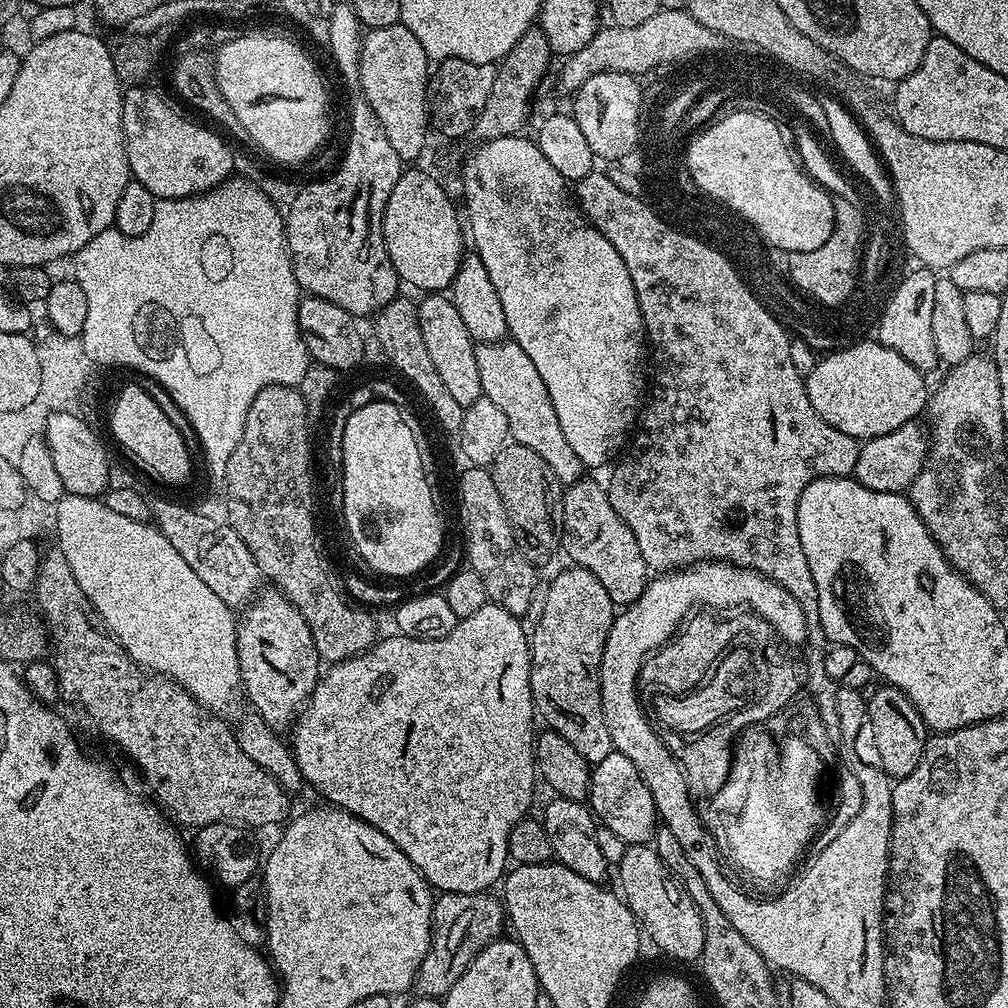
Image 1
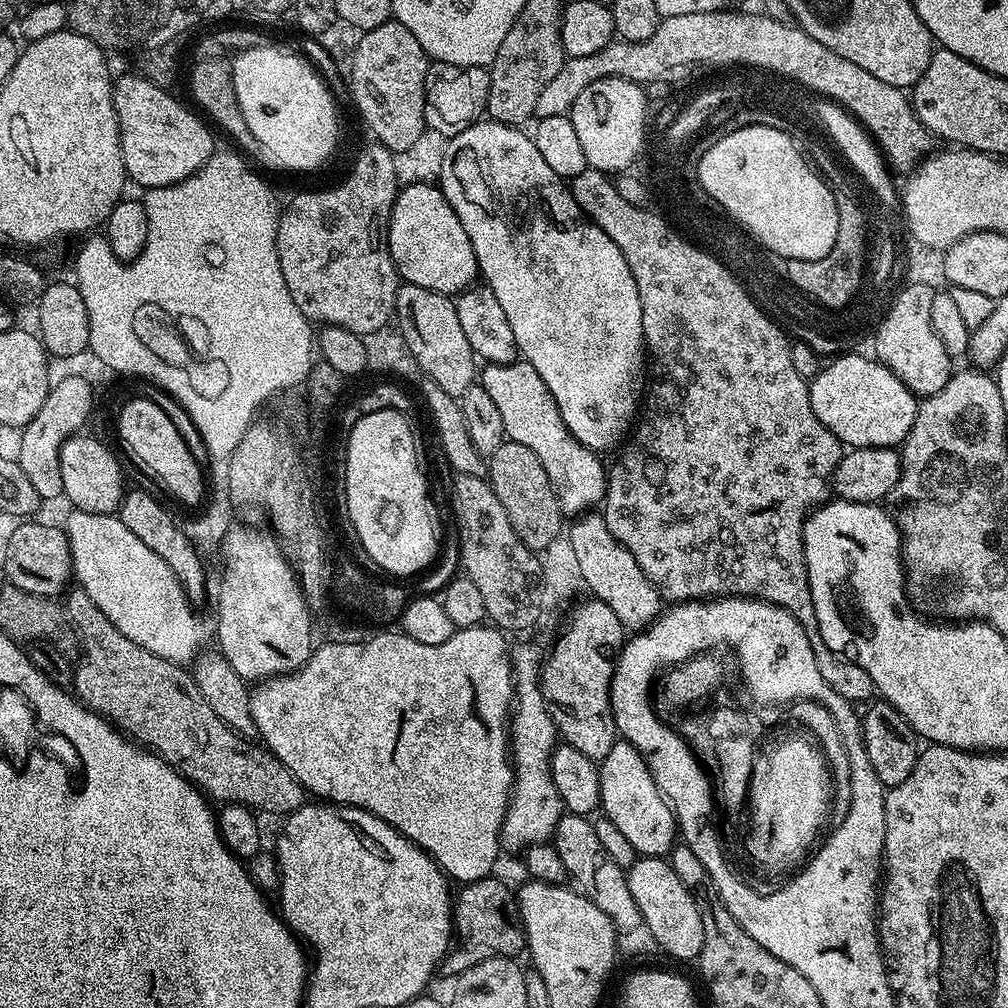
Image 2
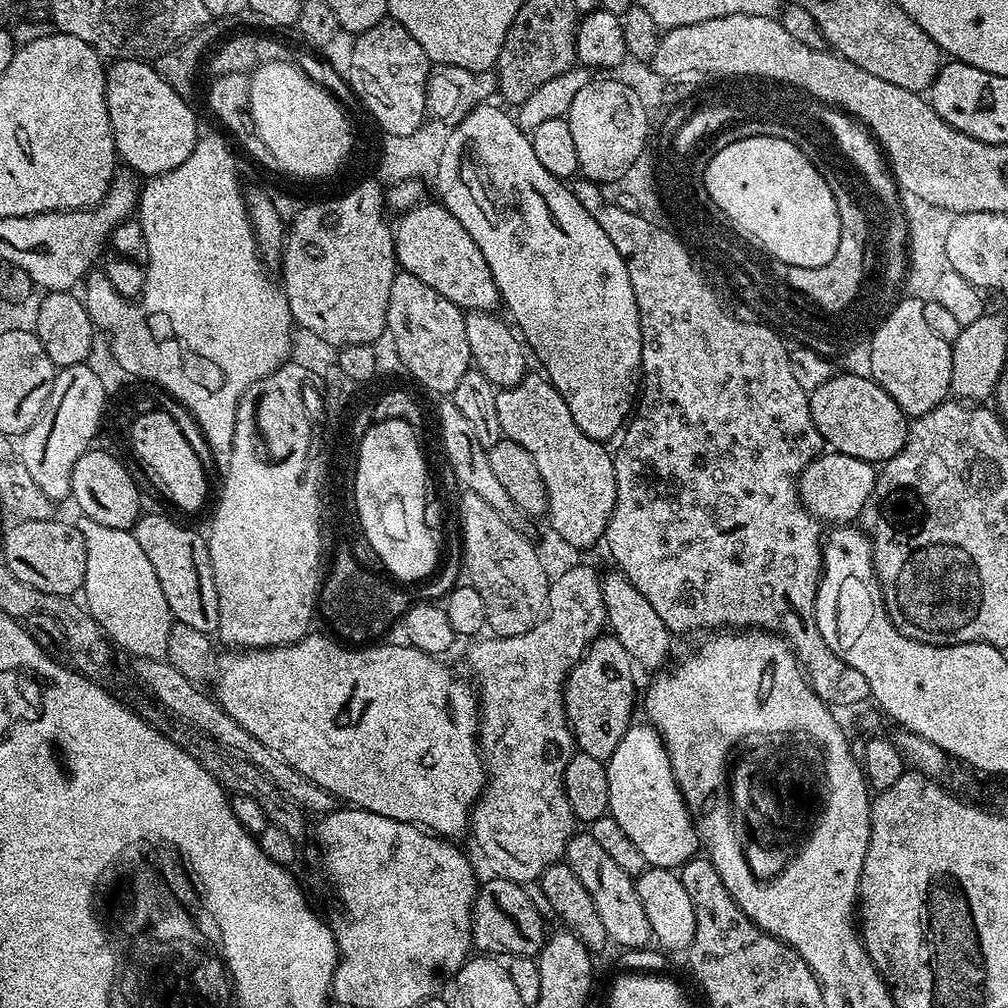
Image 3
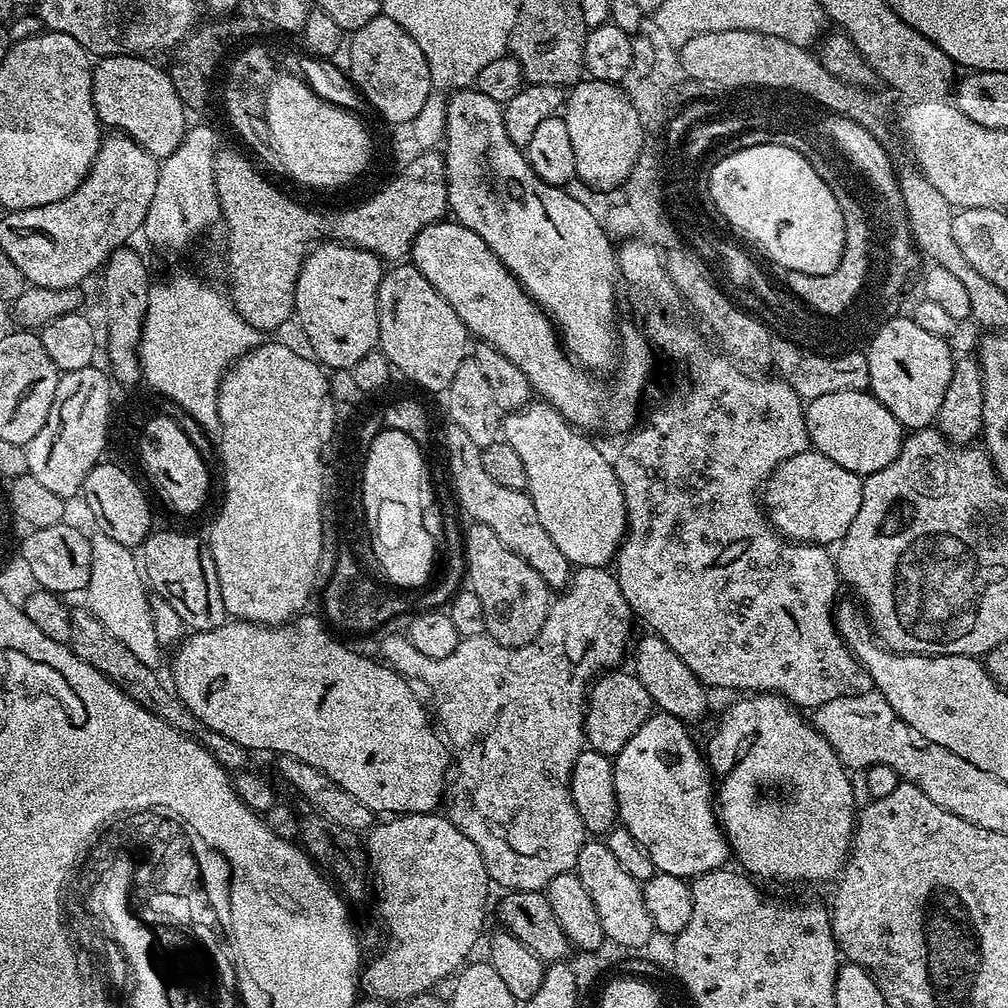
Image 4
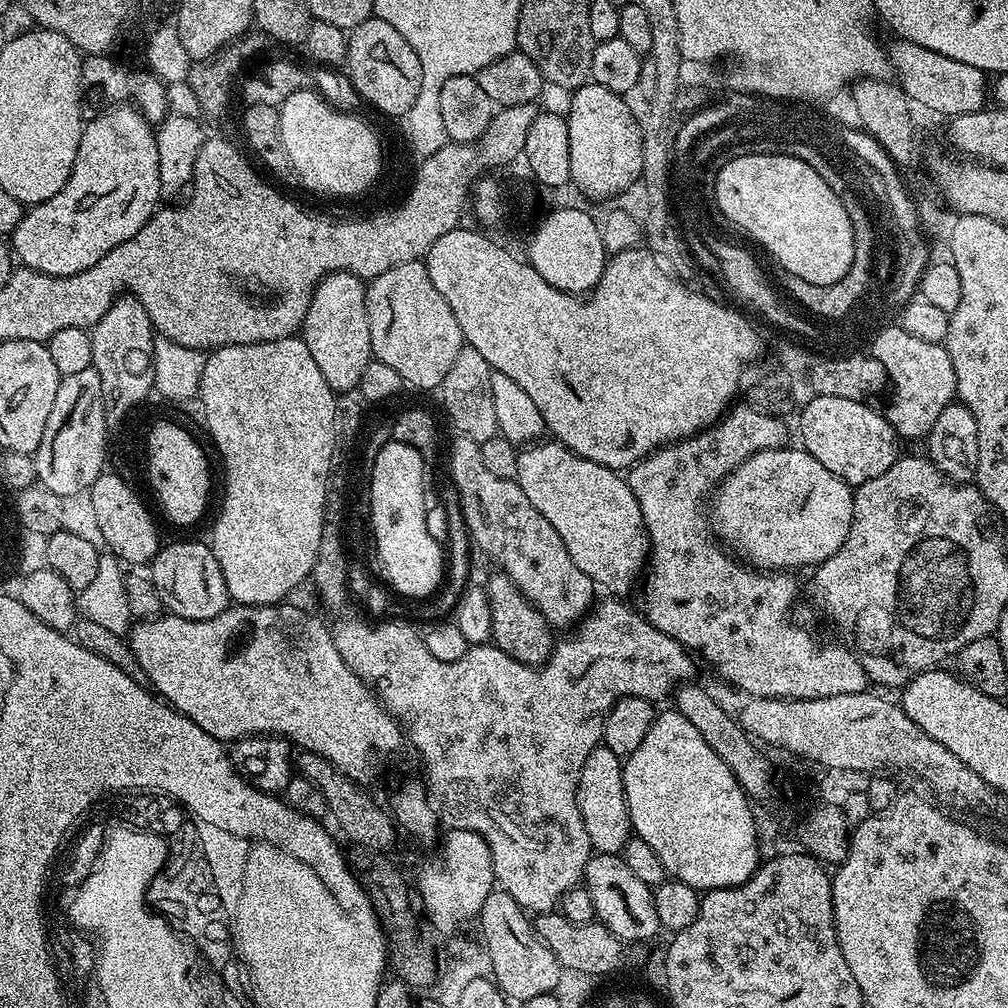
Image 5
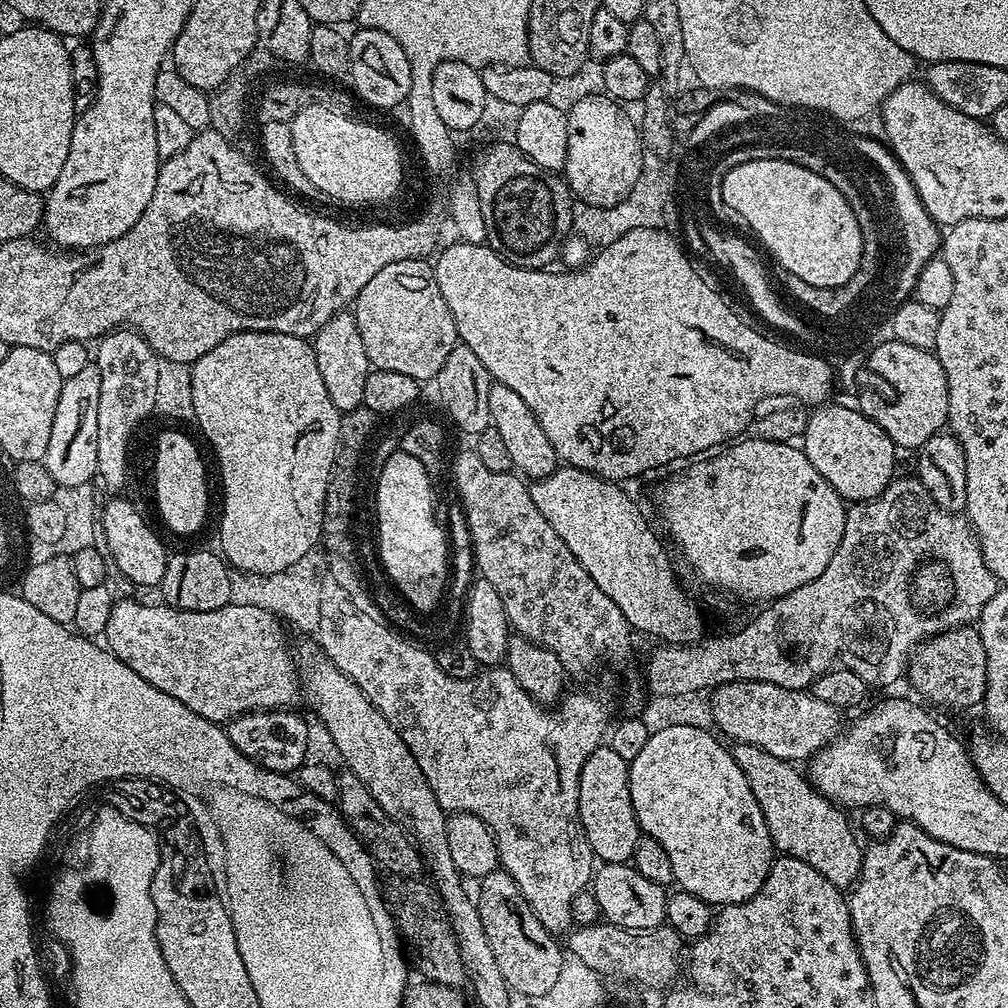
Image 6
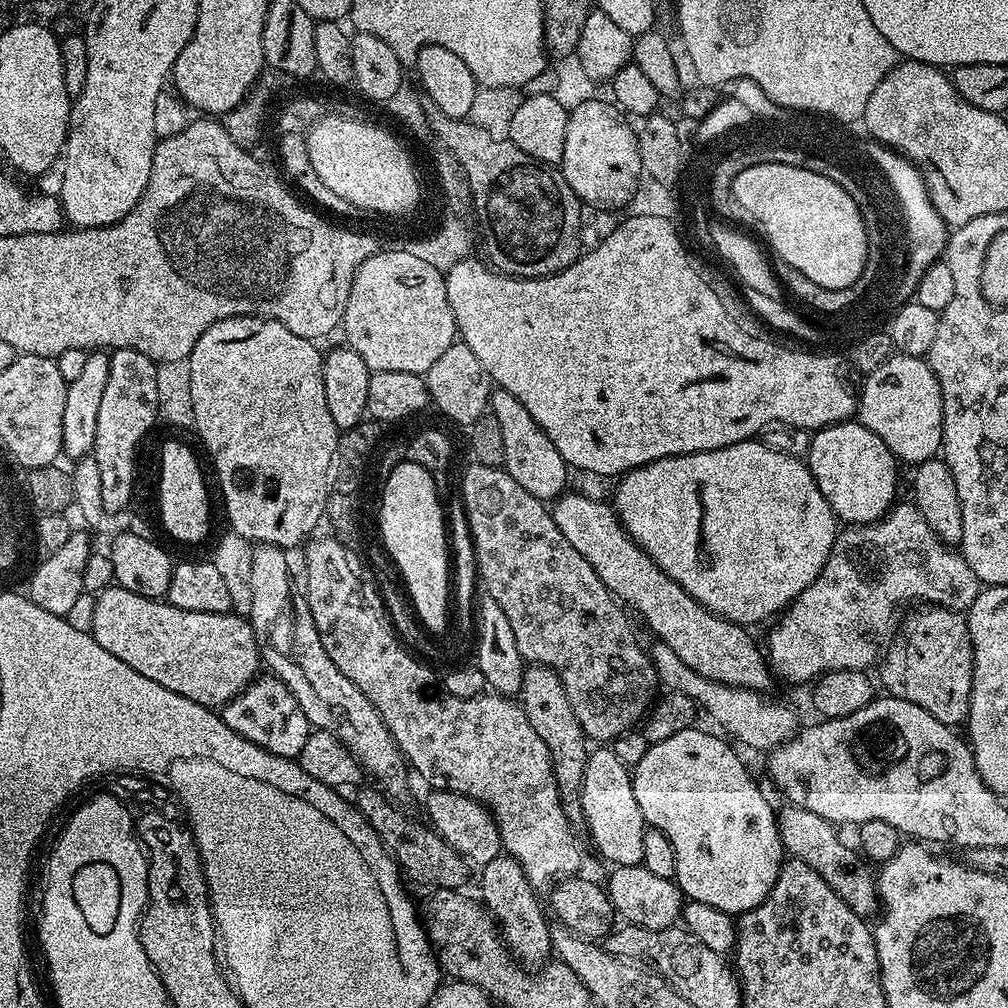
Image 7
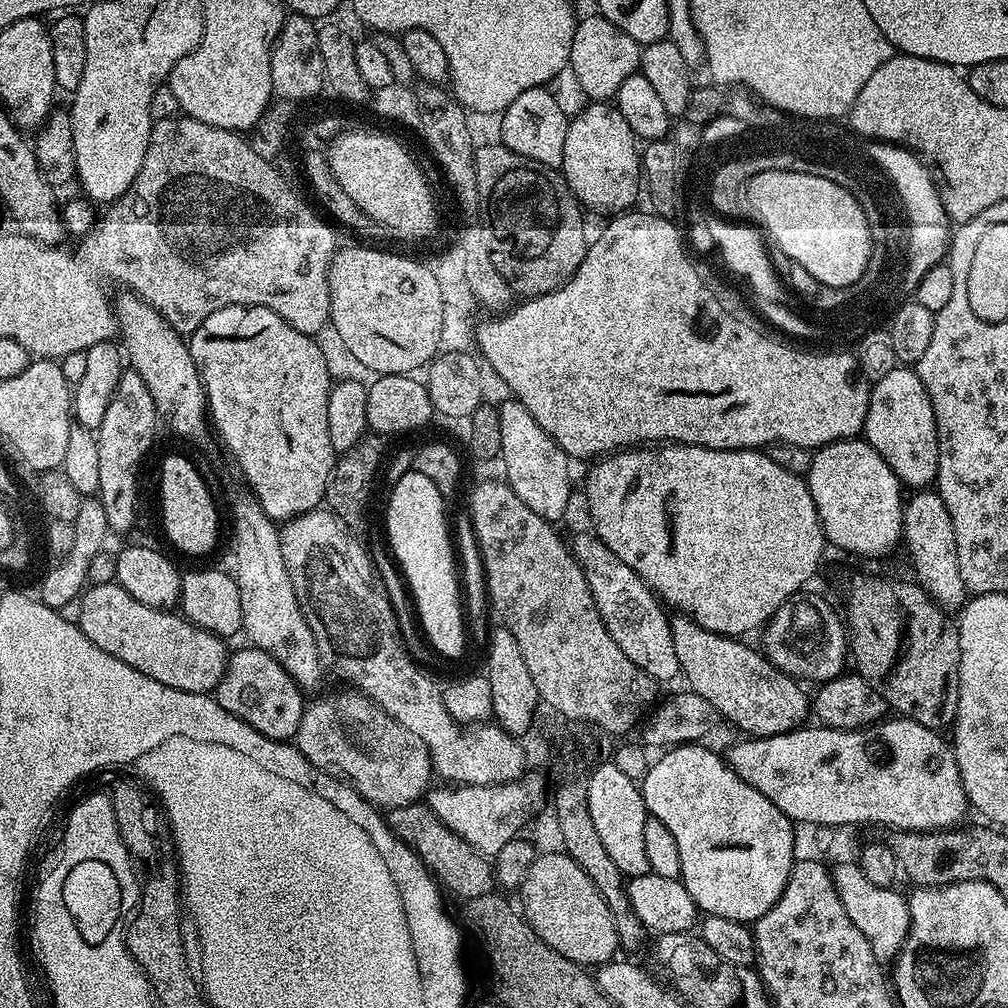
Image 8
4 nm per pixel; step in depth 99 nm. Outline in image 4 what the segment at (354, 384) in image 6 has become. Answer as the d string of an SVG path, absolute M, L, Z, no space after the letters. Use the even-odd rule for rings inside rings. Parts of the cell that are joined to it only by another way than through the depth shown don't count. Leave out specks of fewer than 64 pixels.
M321 242L312 251L308 253L308 257L304 260L304 265L300 267L298 274L298 282L296 283L296 310L294 313L295 319L300 319L300 328L304 331L304 336L308 339L308 344L311 355L325 369L328 370L351 370L358 362L362 362L362 358L366 358L366 354L377 351L380 342L380 327L378 326L378 286L382 282L384 273L386 271L385 265L382 263L379 256L372 252L366 251L365 248L354 248L347 242Z

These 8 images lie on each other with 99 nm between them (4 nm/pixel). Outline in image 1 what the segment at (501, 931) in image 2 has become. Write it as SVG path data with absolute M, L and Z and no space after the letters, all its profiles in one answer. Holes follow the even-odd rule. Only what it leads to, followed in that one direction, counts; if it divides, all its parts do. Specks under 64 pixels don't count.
M461 892L439 893L435 897L432 906L432 941L430 942L430 950L426 954L426 958L422 958L422 966L416 972L415 991L418 990L417 993L420 996L430 996L433 998L447 996L450 986L454 986L454 982L458 982L458 978L462 978L466 966L470 966L473 958L487 944L501 939L503 932L500 931L503 928L506 928L504 905L497 897L495 900L492 894L482 892L471 892L470 894L462 894Z

